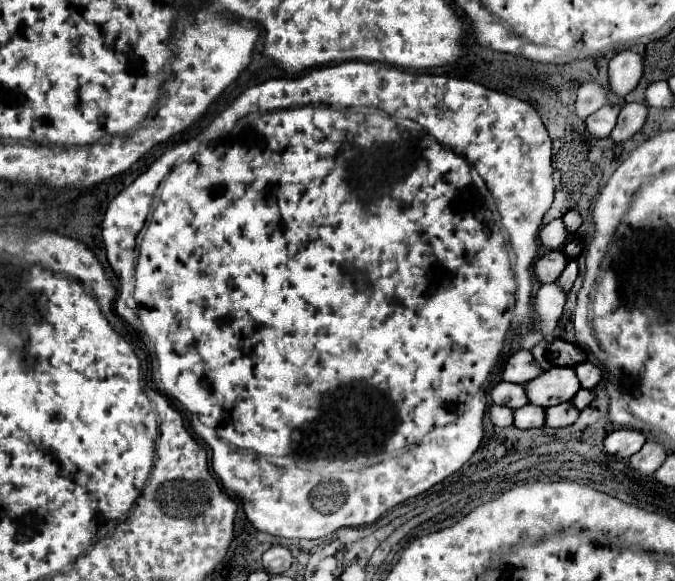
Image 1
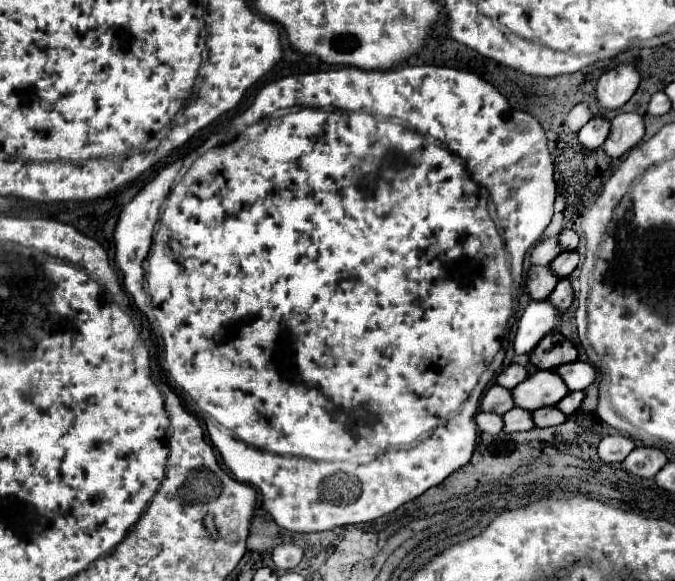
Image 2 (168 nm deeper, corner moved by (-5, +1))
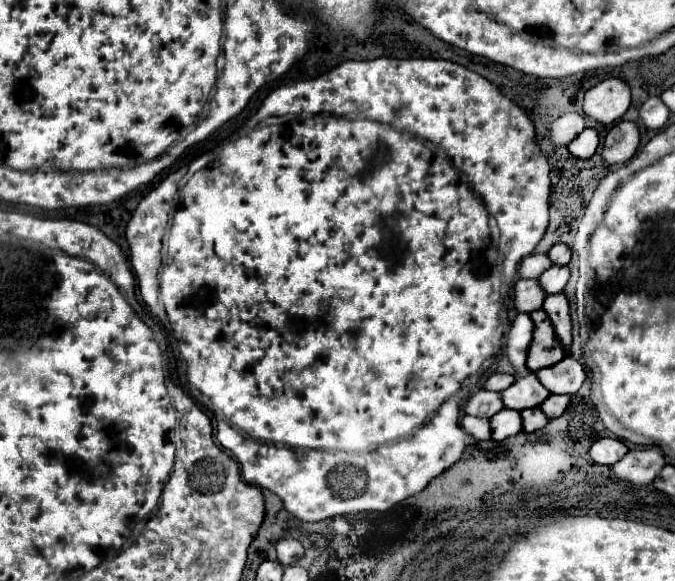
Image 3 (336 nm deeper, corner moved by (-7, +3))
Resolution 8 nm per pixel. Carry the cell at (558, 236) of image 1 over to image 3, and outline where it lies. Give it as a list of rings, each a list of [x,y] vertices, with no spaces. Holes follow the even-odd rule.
[[[530,254],[520,264],[520,276],[522,278],[540,278],[544,270],[552,266],[548,254]]]

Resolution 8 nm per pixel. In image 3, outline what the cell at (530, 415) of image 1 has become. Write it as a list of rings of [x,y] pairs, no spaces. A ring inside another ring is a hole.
[[[500,410],[500,414],[490,418],[492,440],[504,440],[522,432],[522,416],[516,410]]]

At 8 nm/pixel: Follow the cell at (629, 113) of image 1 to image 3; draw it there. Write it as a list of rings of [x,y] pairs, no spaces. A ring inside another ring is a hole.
[[[620,120],[608,130],[604,138],[602,156],[608,164],[622,164],[636,154],[638,146],[640,146],[638,124],[632,120]]]

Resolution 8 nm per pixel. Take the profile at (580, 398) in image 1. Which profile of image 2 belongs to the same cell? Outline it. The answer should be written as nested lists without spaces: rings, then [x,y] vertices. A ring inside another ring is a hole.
[[[570,392],[570,394],[566,394],[566,396],[556,404],[556,408],[558,408],[560,412],[564,412],[566,416],[570,416],[570,414],[574,414],[574,412],[580,408],[584,396],[586,396],[586,392]]]

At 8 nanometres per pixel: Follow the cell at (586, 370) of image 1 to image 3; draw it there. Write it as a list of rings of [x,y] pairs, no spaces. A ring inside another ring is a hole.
[[[568,356],[554,366],[538,370],[536,376],[552,394],[576,394],[586,380],[586,370],[578,360]]]

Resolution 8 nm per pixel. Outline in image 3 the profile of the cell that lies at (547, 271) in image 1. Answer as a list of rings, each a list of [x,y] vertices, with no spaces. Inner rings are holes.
[[[536,278],[518,280],[514,294],[516,294],[516,308],[520,312],[528,312],[528,314],[542,308],[542,302],[546,298],[546,292]]]

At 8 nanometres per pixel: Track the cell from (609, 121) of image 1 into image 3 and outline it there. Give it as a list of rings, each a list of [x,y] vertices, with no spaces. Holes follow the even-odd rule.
[[[586,128],[582,134],[578,134],[576,140],[572,140],[568,144],[568,150],[576,158],[590,158],[596,152],[598,142],[600,142],[598,130],[596,128]]]

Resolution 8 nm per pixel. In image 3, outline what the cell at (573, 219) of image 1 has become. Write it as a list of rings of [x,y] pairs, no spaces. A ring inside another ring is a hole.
[[[558,242],[558,244],[554,244],[554,246],[550,248],[548,256],[550,256],[550,260],[552,260],[554,264],[560,264],[560,266],[562,266],[562,264],[568,264],[568,262],[570,262],[570,258],[572,258],[572,250],[570,250],[568,244]]]

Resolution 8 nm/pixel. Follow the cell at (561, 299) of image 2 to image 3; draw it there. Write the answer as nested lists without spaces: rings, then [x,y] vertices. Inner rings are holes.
[[[558,292],[558,294],[546,296],[542,308],[550,316],[550,320],[554,324],[554,330],[556,330],[556,336],[558,336],[558,340],[562,342],[562,346],[568,352],[570,342],[572,342],[572,324],[570,324],[570,310],[568,310],[566,294]]]

